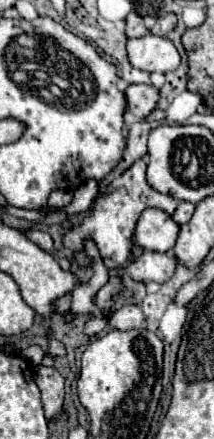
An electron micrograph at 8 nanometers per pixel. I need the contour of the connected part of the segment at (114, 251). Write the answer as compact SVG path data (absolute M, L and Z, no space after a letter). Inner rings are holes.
M142 159L134 161L134 165L130 165L130 169L126 169L126 173L122 173L122 177L114 179L102 195L96 195L92 209L88 211L88 215L84 217L84 221L76 227L72 227L70 231L66 231L66 235L62 237L64 247L68 249L84 249L84 241L92 239L98 247L100 257L110 257L116 259L118 263L126 263L130 249L132 249L132 235L134 235L134 227L136 221L140 217L140 213L146 207L156 207L162 209L164 213L172 213L176 209L176 199L170 195L162 195L158 191L154 191L148 183L146 183L146 163Z

